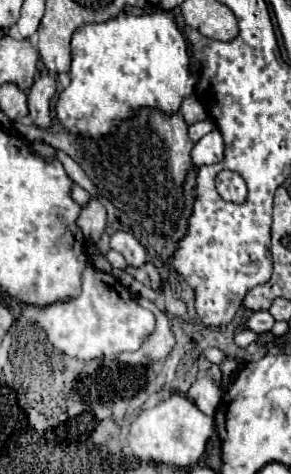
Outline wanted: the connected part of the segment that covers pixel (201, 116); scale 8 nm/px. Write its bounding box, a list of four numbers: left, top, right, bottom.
[180,96,208,124]

